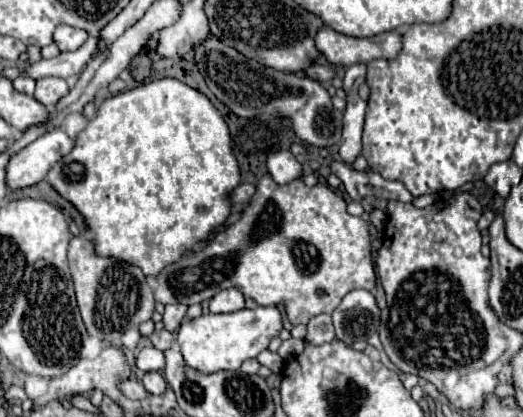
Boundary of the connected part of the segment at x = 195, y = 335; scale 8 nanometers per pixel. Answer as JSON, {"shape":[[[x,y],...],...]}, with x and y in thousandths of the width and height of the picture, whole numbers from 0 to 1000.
{"shape":[[[489,736],[489,741],[459,741],[447,751],[424,755],[382,755],[375,765],[356,765],[337,803],[337,823],[352,856],[352,875],[367,880],[382,894],[413,894],[413,890],[447,890],[478,861],[493,856],[520,808],[539,794],[539,755],[528,736]]]}

